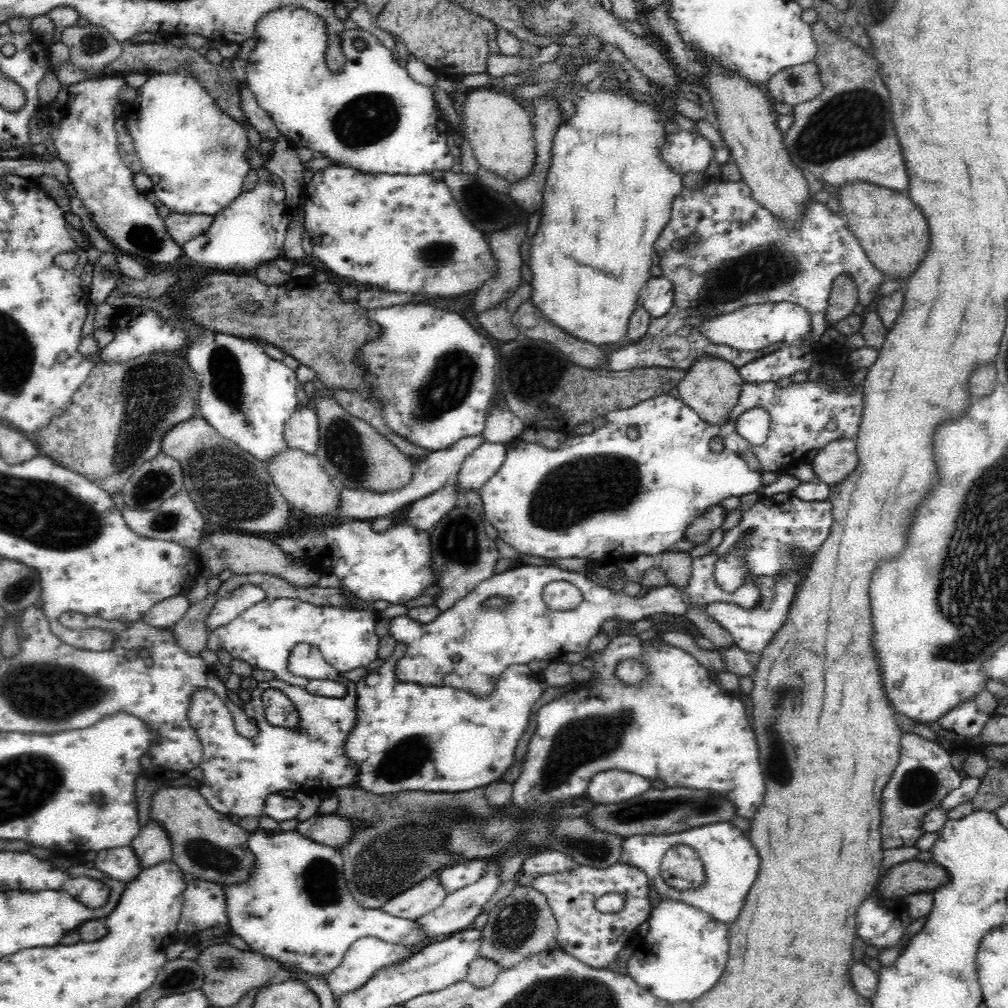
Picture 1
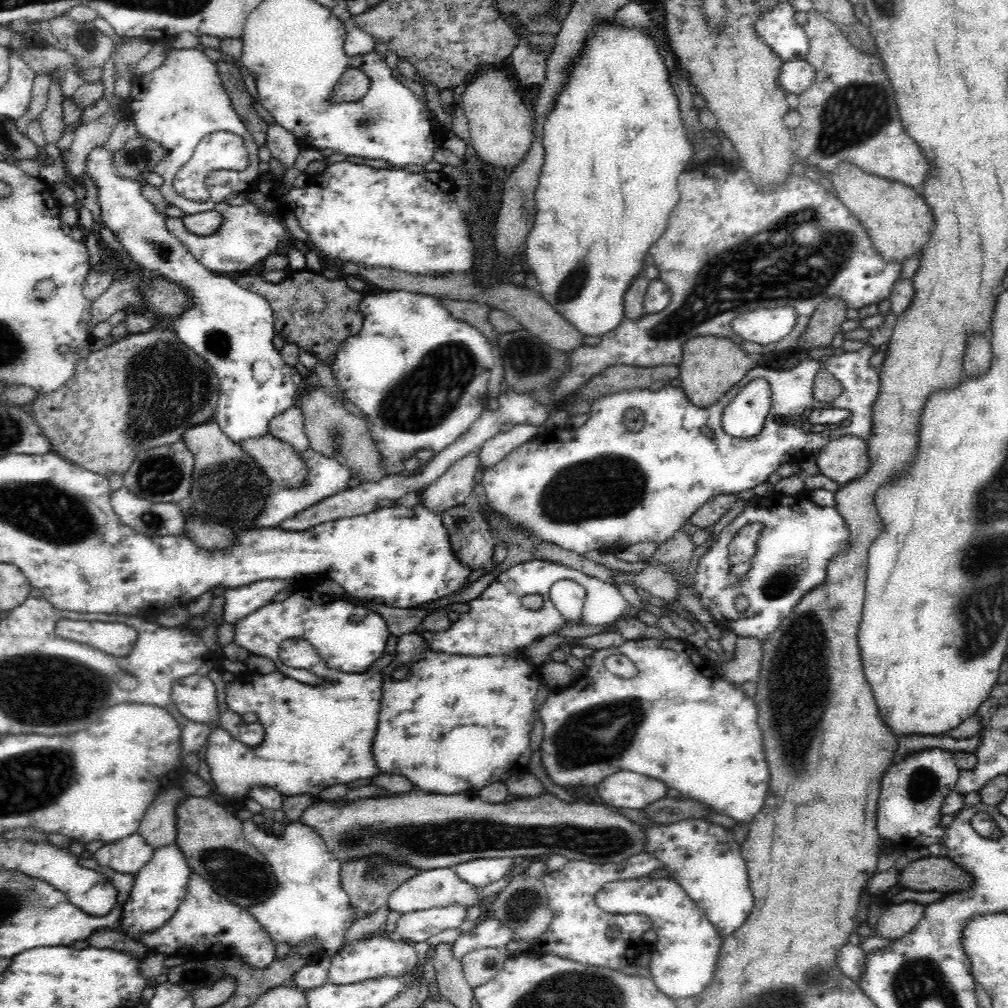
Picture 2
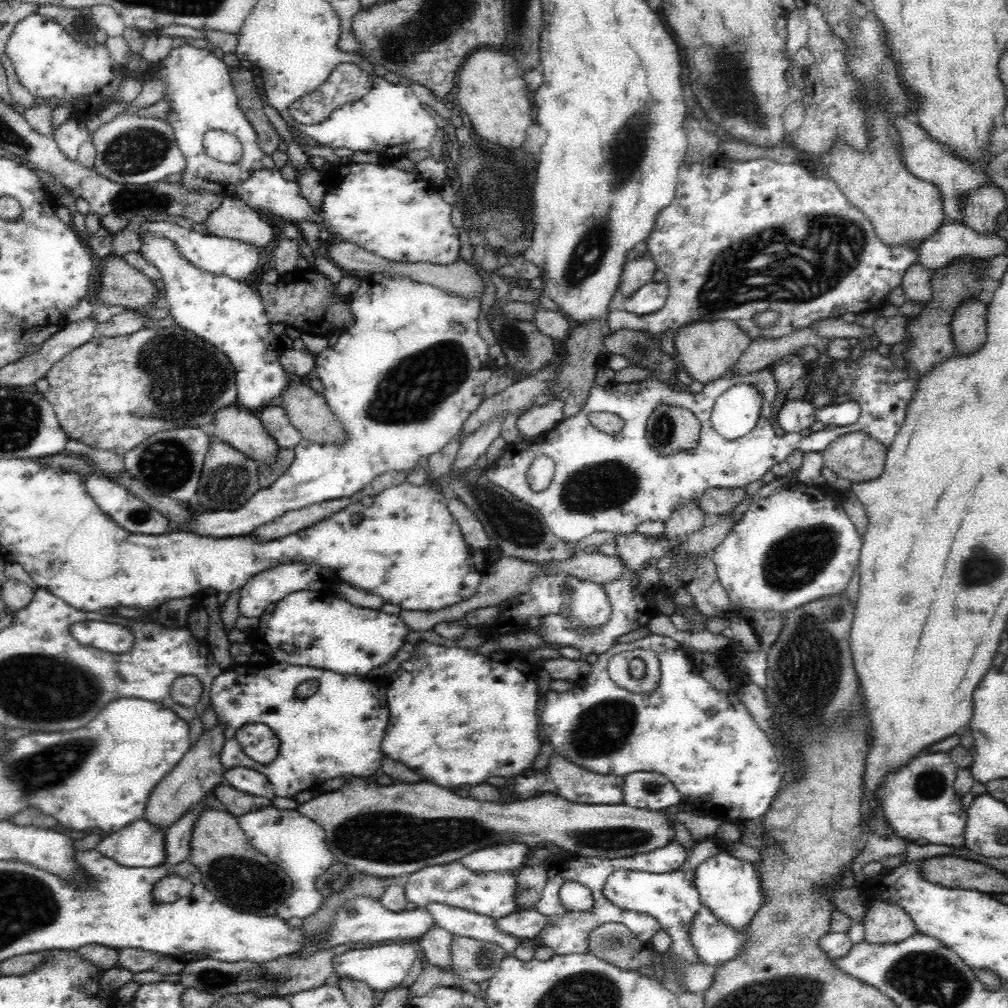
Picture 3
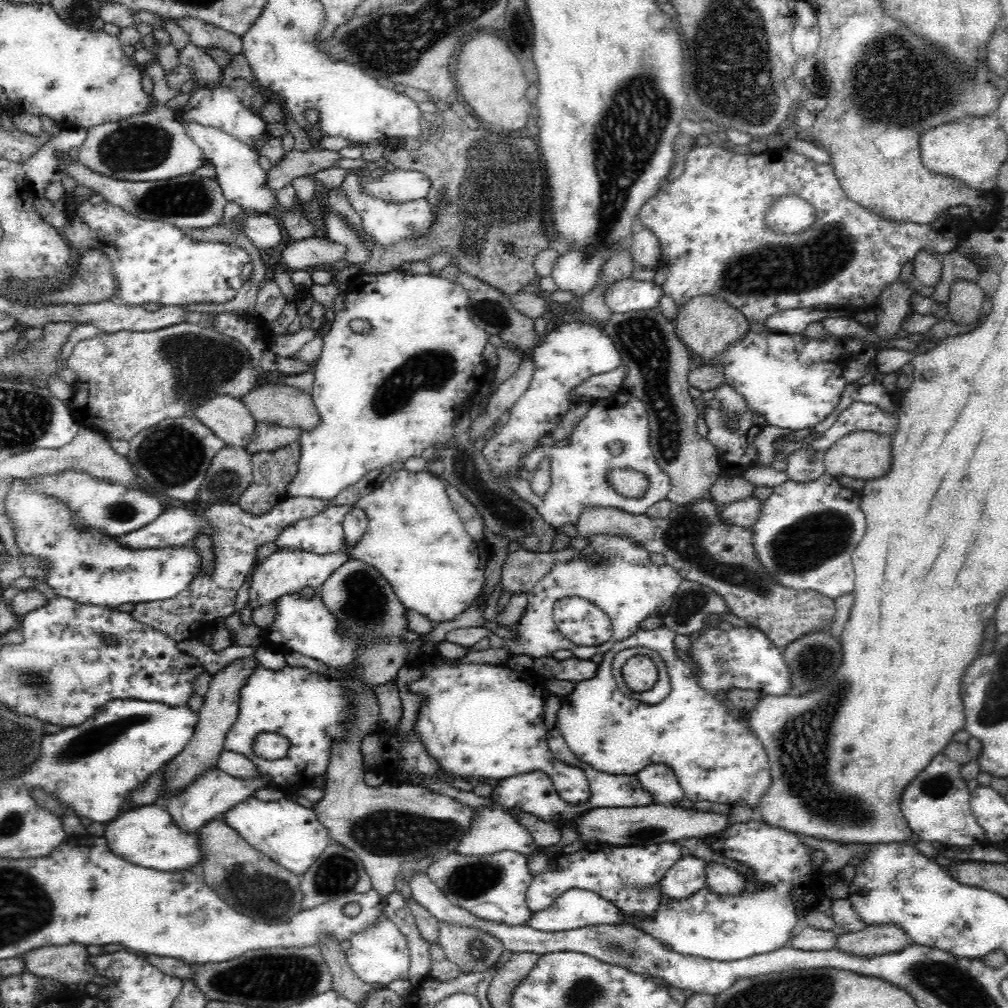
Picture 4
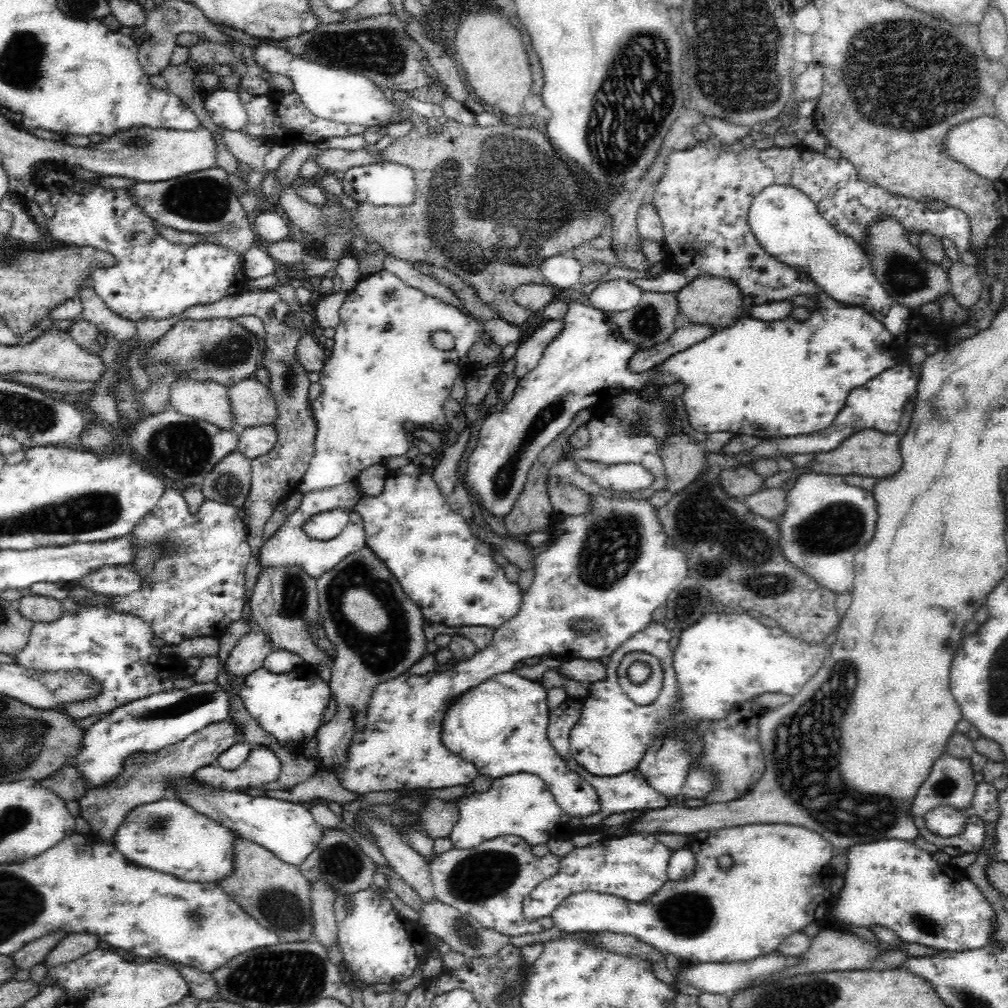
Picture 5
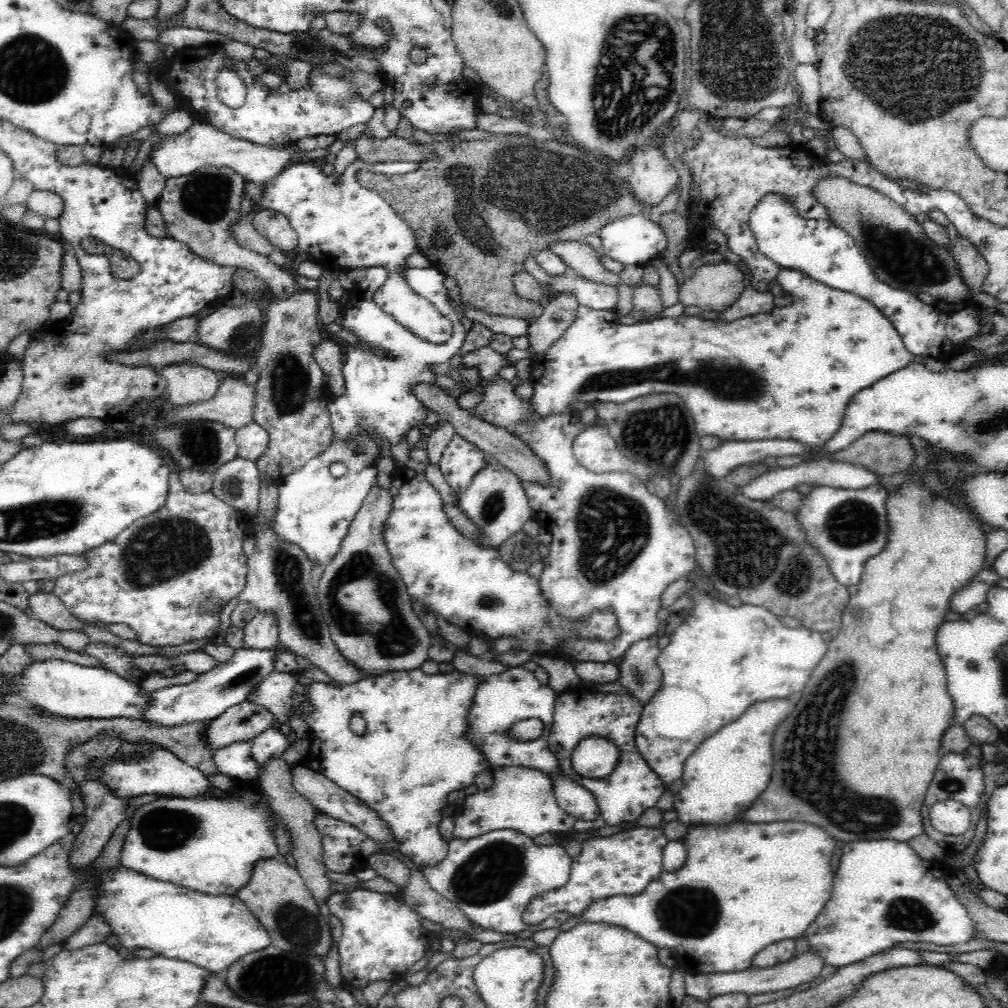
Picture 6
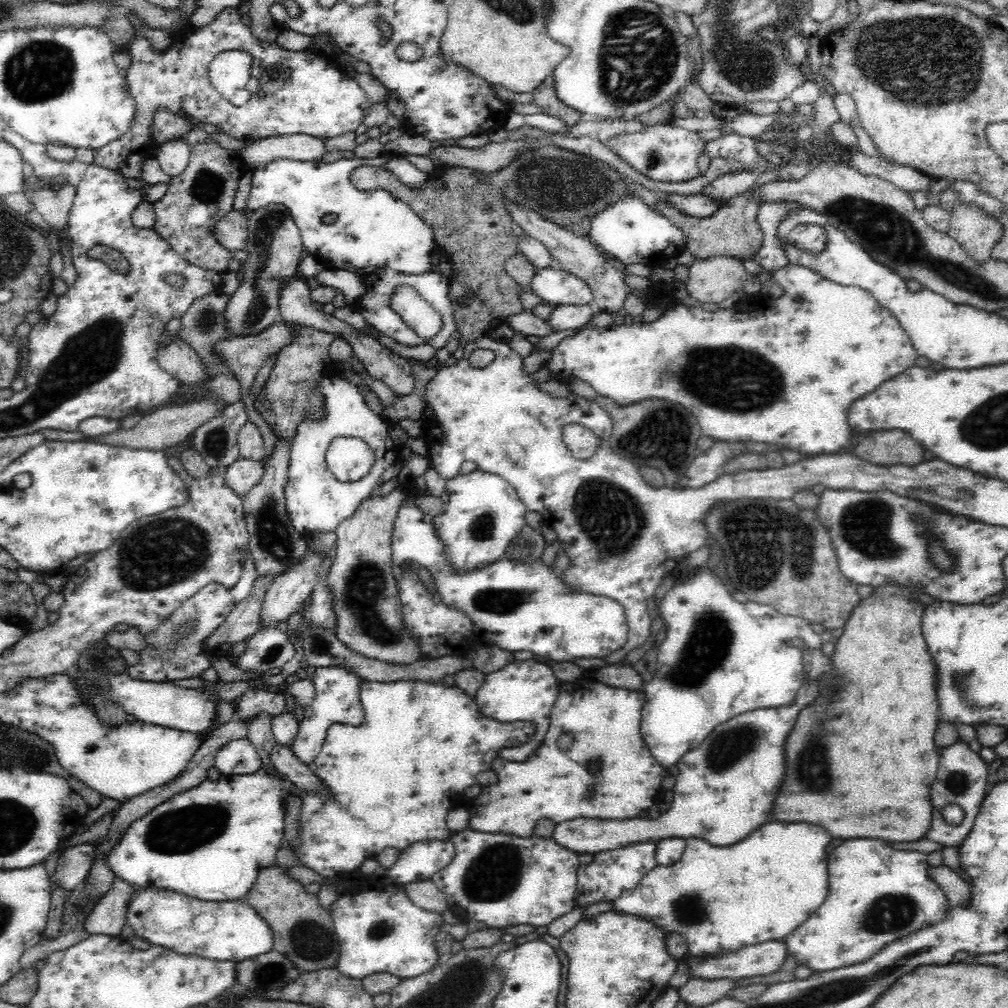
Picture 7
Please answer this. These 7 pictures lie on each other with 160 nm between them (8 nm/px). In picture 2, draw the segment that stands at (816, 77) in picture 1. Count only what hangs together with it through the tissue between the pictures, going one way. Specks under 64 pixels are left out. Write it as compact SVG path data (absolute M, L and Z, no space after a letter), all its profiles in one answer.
M804 60L788 61L780 66L779 86L786 94L803 93L813 85L814 68Z

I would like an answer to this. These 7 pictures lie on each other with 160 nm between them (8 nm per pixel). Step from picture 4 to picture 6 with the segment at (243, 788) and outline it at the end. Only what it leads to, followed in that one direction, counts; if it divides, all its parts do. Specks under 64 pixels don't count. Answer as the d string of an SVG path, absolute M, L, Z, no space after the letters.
M272 727L262 731L251 741L251 758L256 762L259 770L264 770L270 758L284 755L284 751L291 744L292 738L286 738L279 729Z

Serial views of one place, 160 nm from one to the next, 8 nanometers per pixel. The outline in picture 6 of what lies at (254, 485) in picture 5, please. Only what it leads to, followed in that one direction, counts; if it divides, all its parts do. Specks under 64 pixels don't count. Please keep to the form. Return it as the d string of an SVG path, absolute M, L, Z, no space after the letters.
M297 291L287 299L269 297L267 311L264 312L262 342L255 354L255 370L259 372L259 380L255 385L257 393L254 419L268 431L269 445L264 454L254 463L258 469L259 478L268 477L274 484L283 481L289 473L324 452L332 441L331 418L326 409L330 393L327 392L322 369L318 368L318 364L312 359L314 346L327 339L315 316L317 307L318 300L314 294Z

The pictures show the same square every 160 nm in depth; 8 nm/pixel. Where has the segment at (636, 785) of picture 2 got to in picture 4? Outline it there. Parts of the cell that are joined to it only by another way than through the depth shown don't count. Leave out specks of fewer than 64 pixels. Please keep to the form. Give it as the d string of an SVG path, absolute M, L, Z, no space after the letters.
M652 764L637 773L640 786L650 794L652 805L676 805L685 796L675 773L664 764Z

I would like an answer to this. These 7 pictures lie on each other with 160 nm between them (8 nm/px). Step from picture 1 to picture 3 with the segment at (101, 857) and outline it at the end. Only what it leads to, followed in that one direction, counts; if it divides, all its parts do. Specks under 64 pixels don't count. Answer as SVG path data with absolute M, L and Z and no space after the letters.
M144 818L98 838L97 851L126 868L154 868L167 858L165 831Z

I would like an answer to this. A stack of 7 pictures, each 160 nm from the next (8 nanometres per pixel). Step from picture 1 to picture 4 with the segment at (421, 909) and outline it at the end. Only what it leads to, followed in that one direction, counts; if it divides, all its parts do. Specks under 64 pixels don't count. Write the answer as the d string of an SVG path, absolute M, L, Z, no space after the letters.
M504 850L475 857L454 852L434 859L425 873L453 906L464 908L477 918L509 927L523 926L531 918L525 896L533 878L523 853Z

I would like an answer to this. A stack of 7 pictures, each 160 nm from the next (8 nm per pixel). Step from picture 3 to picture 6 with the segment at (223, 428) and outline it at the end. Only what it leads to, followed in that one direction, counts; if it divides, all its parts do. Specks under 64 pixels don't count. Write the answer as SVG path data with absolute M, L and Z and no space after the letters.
M192 362L167 365L162 374L167 382L168 400L174 408L212 400L220 386L220 375Z

